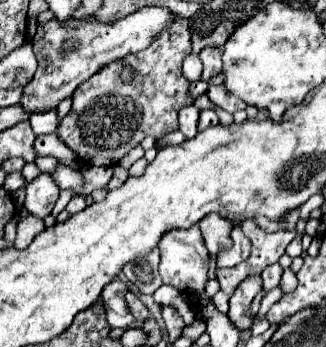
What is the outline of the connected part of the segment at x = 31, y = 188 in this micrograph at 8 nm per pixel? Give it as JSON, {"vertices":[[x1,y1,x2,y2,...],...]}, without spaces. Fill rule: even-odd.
{"vertices":[[40,174,26,186,26,210,38,218,44,218,52,212,54,202,58,200,60,188,56,188,56,182,52,182,50,174]]}

